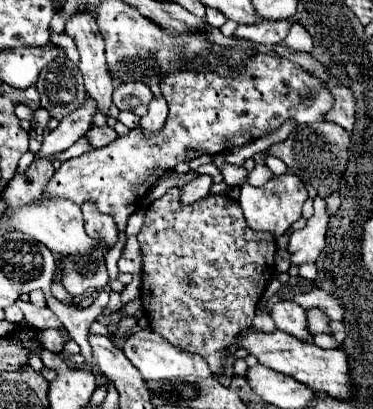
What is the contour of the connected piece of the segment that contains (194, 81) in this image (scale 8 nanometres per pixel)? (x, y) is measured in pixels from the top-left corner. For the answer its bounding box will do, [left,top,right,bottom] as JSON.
[47,55,333,231]

